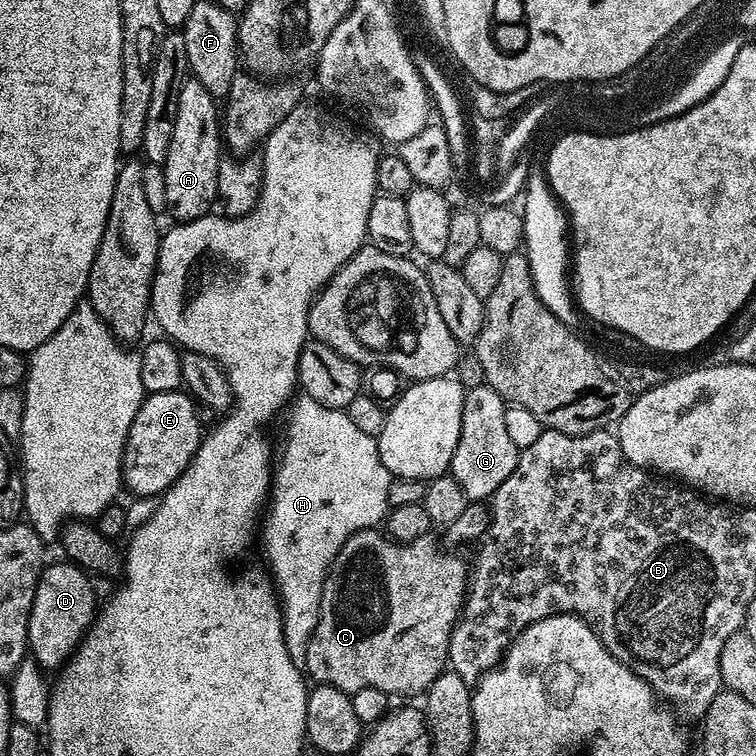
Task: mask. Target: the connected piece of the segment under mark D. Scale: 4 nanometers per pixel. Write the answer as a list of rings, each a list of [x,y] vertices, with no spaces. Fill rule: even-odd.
[[[49,563],[40,573],[28,619],[28,652],[44,670],[59,670],[68,663],[69,656],[80,645],[98,611],[96,592],[88,581],[89,573],[79,564],[63,563]]]

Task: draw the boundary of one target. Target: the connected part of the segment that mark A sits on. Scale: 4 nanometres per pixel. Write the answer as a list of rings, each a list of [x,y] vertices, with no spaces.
[[[187,79],[182,86],[182,94],[178,94],[178,114],[174,118],[174,138],[170,138],[170,150],[166,154],[166,162],[162,166],[166,178],[166,212],[176,222],[196,220],[199,216],[207,216],[217,203],[216,183],[218,182],[219,164],[222,159],[222,116],[218,111],[217,97],[202,86],[202,82]]]

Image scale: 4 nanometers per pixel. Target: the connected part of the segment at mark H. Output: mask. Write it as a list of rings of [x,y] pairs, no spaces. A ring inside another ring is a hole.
[[[300,394],[291,401],[290,407],[286,412],[287,416],[288,429],[284,432],[284,449],[281,452],[279,449],[278,452],[278,463],[275,465],[272,478],[272,490],[266,501],[266,511],[262,516],[262,527],[258,532],[258,544],[259,547],[260,544],[264,547],[264,552],[268,555],[266,564],[270,569],[270,575],[276,585],[276,594],[280,602],[280,613],[284,619],[286,650],[290,650],[290,658],[295,664],[303,666],[306,662],[306,650],[310,646],[310,638],[314,634],[314,626],[318,626],[318,614],[322,606],[322,586],[326,582],[330,566],[334,562],[338,550],[342,550],[346,538],[350,538],[358,530],[362,530],[363,528],[376,528],[379,525],[379,520],[381,523],[387,517],[390,511],[390,505],[388,503],[390,482],[394,477],[391,472],[386,470],[386,466],[382,462],[380,451],[376,445],[377,437],[371,436],[370,434],[362,434],[362,430],[355,428],[354,422],[350,422],[347,411],[339,408],[327,408],[326,406],[322,406],[322,402],[314,402],[314,398]]]

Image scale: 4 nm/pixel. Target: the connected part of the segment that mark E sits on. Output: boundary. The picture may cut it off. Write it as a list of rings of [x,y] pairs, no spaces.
[[[187,391],[149,392],[145,395],[138,414],[134,414],[134,422],[130,422],[130,434],[126,438],[122,466],[120,467],[123,487],[127,491],[129,488],[133,497],[159,497],[184,473],[186,466],[190,466],[194,454],[200,449],[202,439],[199,414],[201,415],[196,401],[188,395]]]

